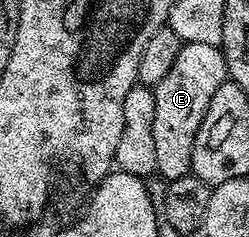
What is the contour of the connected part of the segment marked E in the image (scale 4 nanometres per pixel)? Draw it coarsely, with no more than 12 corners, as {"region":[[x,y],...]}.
{"region":[[184,43],[154,86],[154,159],[192,173],[194,139],[227,80],[220,46]]}

